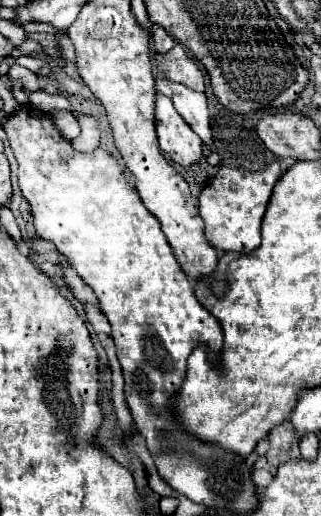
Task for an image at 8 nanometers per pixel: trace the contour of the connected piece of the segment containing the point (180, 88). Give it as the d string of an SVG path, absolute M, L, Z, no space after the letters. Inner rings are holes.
M157 68L155 72L155 90L163 92L171 98L173 106L177 108L177 112L187 118L187 124L201 136L201 140L211 148L211 156L207 156L207 162L217 166L221 164L221 156L215 152L213 148L213 140L211 140L211 126L209 126L209 110L207 110L207 100L203 92L191 90L181 82L173 82L165 76L163 70Z

